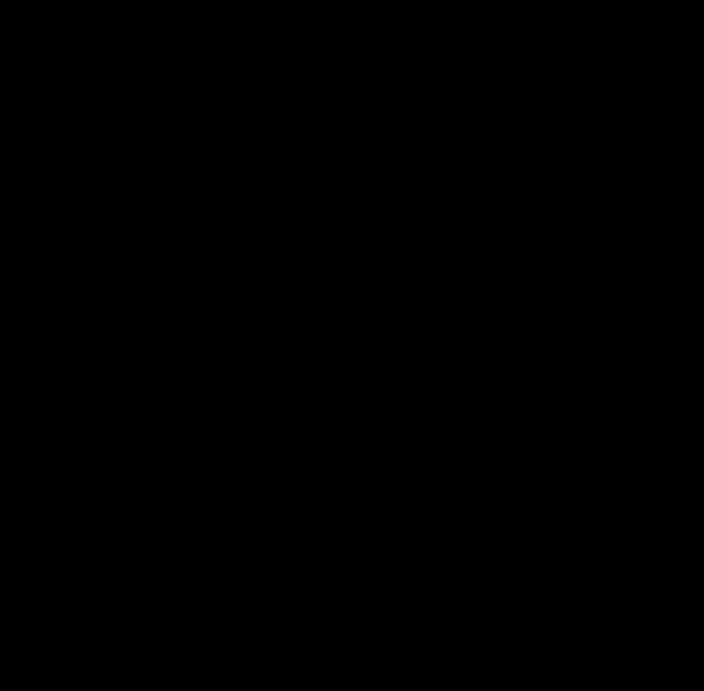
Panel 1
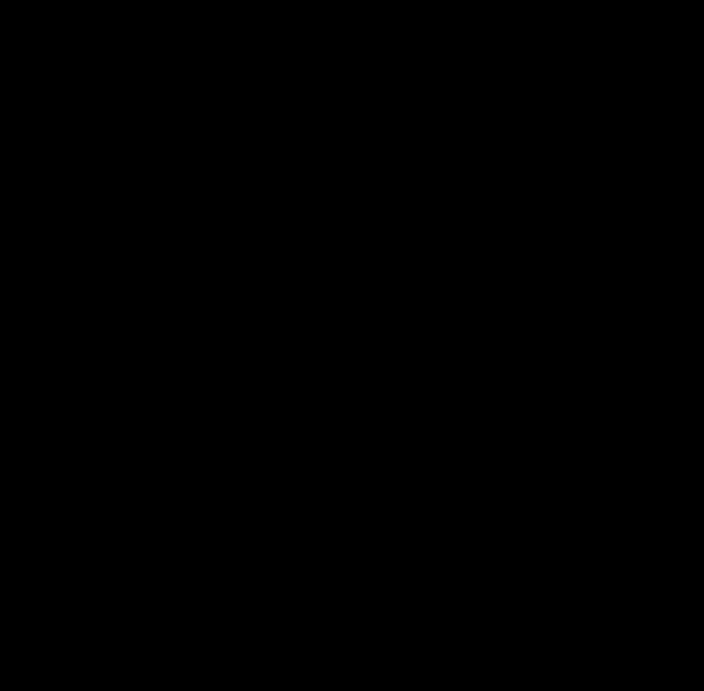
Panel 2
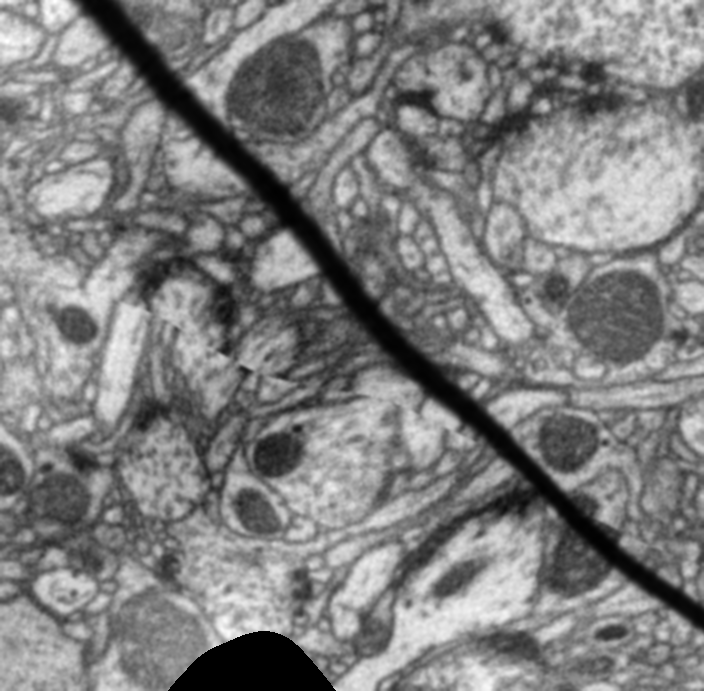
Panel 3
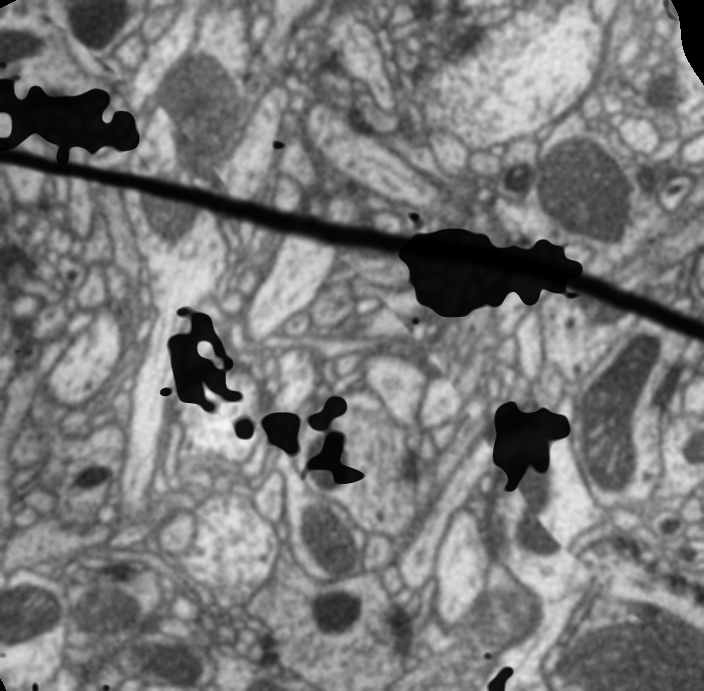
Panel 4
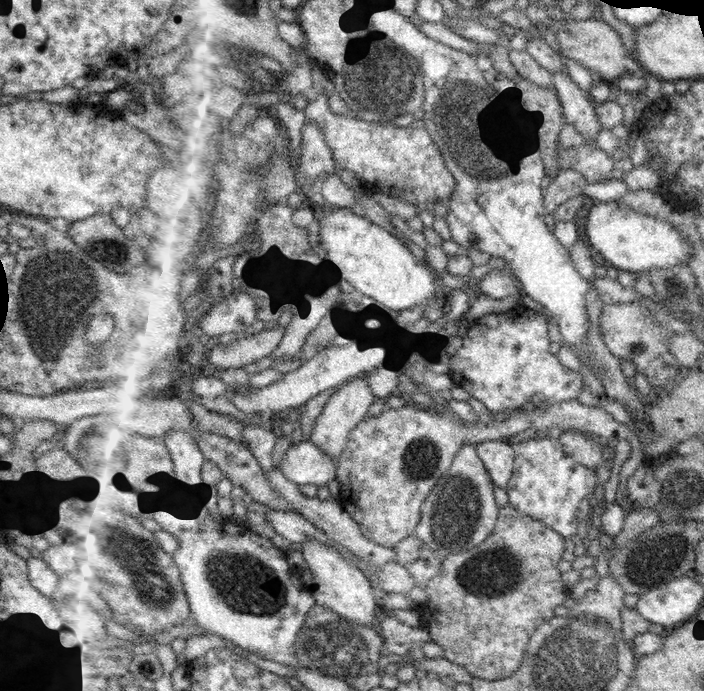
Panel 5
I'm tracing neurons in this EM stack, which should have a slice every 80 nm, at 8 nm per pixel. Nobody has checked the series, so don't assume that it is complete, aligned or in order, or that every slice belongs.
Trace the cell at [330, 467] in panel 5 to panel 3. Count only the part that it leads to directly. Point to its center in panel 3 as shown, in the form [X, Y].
[440, 417]

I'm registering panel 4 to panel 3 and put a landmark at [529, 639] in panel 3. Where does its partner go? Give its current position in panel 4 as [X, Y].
[623, 540]

